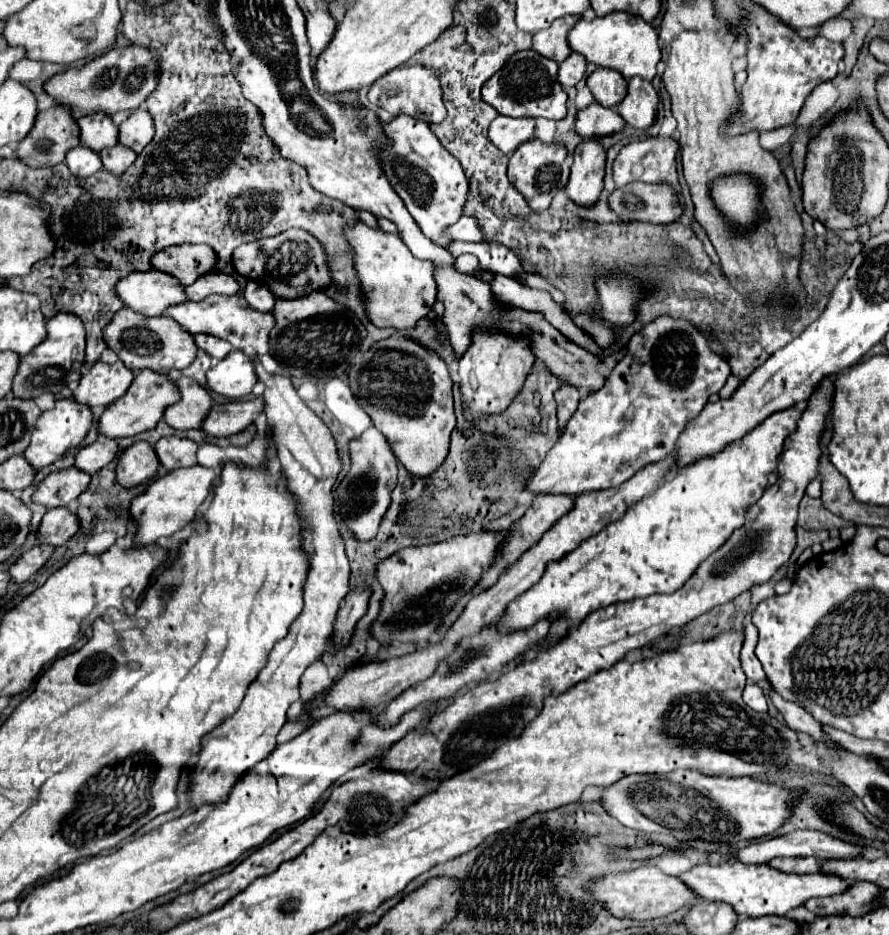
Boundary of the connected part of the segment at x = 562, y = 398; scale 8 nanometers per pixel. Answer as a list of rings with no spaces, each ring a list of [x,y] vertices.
[[[562,384],[562,386],[556,390],[554,398],[556,398],[556,402],[558,402],[558,430],[560,430],[560,434],[562,434],[564,428],[566,428],[566,424],[568,424],[568,420],[570,420],[572,414],[576,412],[580,398],[578,398],[578,390],[576,390],[576,388],[570,388],[568,384]]]

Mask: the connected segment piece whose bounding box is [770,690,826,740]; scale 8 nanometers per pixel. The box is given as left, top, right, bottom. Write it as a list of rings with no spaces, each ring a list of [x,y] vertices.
[[[774,690],[770,692],[770,700],[772,700],[772,704],[776,706],[776,710],[784,716],[786,724],[788,724],[792,730],[806,732],[806,734],[814,736],[816,740],[826,740],[826,736],[822,736],[820,724],[818,724],[818,722],[816,722],[816,720],[814,720],[802,706],[784,700],[784,698],[778,696]]]

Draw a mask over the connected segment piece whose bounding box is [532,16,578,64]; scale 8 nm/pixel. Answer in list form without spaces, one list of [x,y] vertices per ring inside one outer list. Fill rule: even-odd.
[[[564,16],[562,20],[556,20],[548,30],[542,30],[542,32],[536,32],[532,36],[532,42],[534,42],[534,50],[554,62],[562,62],[568,58],[568,54],[572,52],[570,46],[568,46],[568,30],[578,22],[578,16]]]

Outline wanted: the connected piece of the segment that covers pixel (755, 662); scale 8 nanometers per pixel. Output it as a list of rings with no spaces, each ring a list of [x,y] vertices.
[[[748,624],[748,626],[744,628],[744,632],[746,632],[746,638],[744,638],[744,646],[742,646],[742,652],[740,652],[742,670],[744,670],[746,678],[752,680],[752,682],[766,680],[766,674],[764,674],[764,670],[762,670],[762,664],[760,664],[760,660],[758,660],[756,654],[754,654],[758,630],[756,630],[752,624]]]

